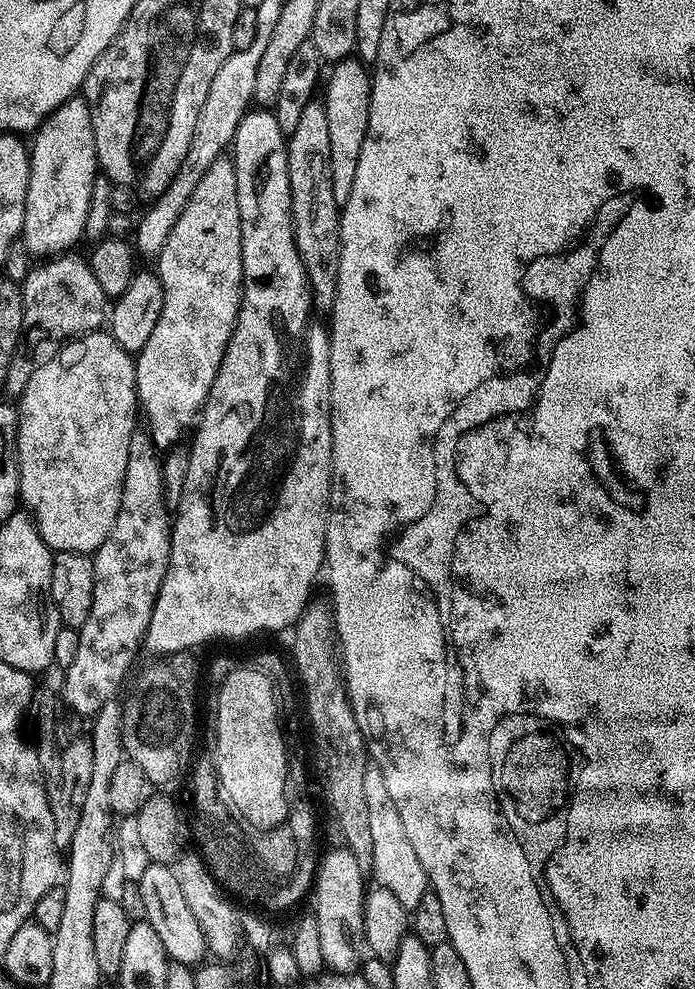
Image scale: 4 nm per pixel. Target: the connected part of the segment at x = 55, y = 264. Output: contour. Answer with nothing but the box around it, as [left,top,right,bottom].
[22,254,110,341]

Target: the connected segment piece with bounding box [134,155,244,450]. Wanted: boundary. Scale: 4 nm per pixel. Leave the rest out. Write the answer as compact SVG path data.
M227 155L217 158L202 174L202 182L194 186L186 210L178 214L178 222L162 246L158 263L164 305L154 334L134 360L136 399L143 419L148 419L146 431L153 444L160 450L172 450L200 419L236 329L240 299L244 297L236 166Z

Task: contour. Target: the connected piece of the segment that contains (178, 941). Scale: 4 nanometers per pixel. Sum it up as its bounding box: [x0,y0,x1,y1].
[138,864,209,966]

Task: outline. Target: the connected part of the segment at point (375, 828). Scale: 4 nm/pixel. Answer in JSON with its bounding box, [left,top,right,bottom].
[365,766,430,910]

